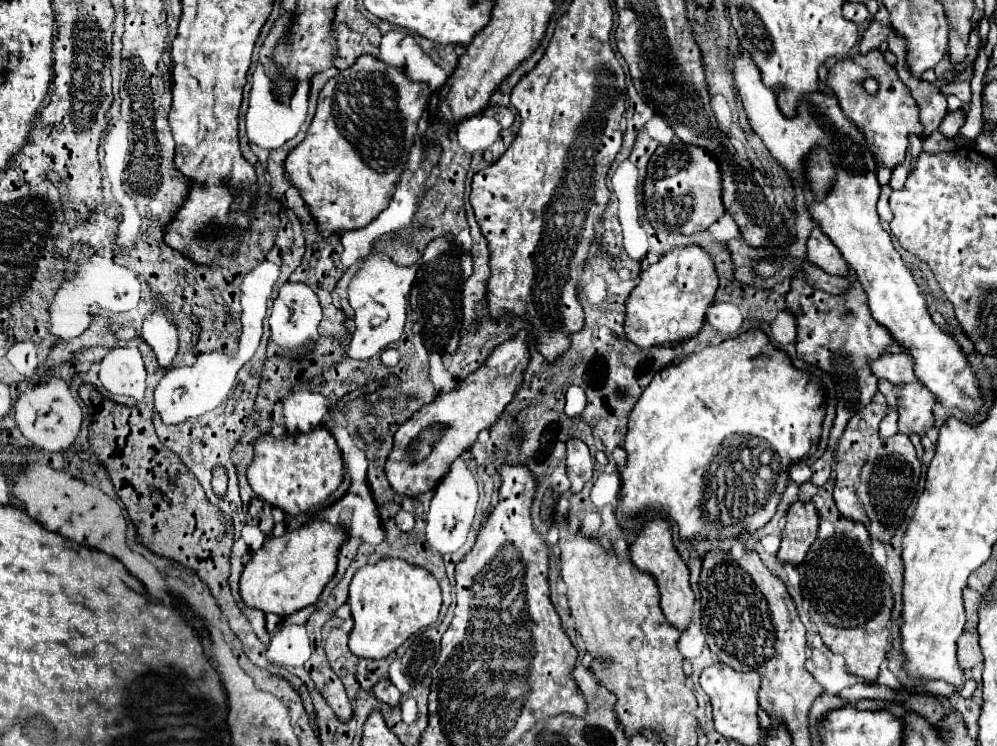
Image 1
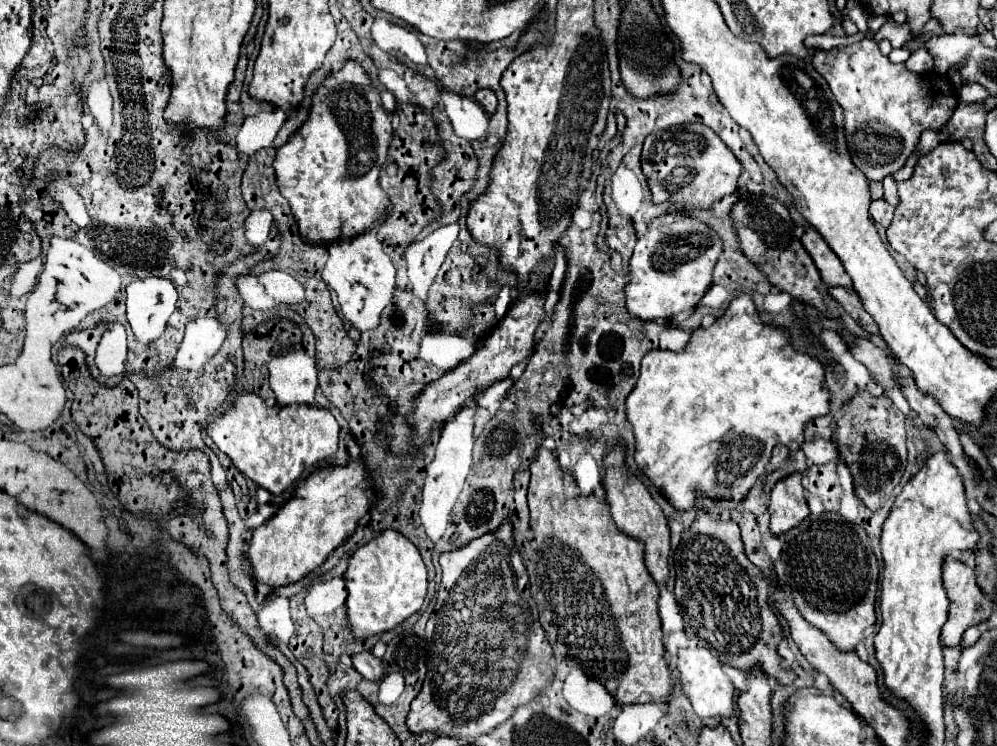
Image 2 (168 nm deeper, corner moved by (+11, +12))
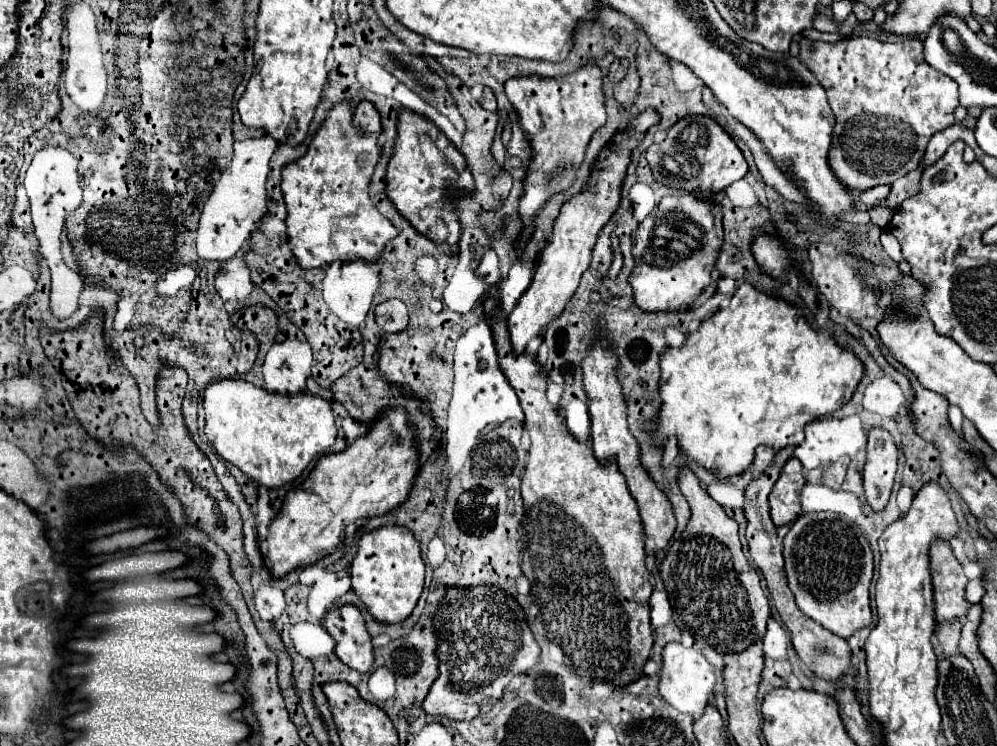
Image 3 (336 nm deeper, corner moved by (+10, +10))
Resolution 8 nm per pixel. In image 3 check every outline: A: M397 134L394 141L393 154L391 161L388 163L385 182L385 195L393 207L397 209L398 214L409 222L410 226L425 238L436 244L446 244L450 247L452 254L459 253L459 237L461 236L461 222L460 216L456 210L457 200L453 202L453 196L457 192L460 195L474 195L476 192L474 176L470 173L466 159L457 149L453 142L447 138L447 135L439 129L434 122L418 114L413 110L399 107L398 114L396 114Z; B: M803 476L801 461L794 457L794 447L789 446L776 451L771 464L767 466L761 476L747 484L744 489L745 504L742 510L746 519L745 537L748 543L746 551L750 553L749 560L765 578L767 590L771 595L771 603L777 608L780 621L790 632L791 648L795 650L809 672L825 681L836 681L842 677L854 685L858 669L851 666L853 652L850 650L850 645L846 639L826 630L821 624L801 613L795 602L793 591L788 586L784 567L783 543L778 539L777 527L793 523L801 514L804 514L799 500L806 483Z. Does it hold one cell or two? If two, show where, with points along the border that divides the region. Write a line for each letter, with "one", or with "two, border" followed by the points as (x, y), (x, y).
A: one
B: two, border (793, 457), (782, 466), (777, 480), (767, 497), (769, 515), (776, 527)

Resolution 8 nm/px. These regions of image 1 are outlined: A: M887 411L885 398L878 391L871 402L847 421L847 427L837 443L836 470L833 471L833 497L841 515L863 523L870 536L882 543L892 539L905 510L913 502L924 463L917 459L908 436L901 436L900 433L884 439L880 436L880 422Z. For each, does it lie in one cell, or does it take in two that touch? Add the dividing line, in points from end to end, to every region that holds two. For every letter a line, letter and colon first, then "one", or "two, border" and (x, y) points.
A: one

